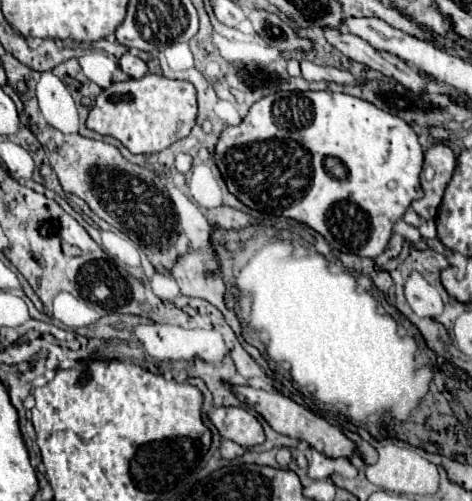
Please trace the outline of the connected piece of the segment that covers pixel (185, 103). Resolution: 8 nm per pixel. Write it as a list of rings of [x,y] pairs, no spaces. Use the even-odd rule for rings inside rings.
[[[146,74],[144,78],[138,78],[138,80],[130,78],[126,82],[112,84],[96,98],[96,104],[92,106],[90,116],[86,120],[86,126],[90,130],[118,138],[132,154],[160,152],[168,148],[170,144],[174,144],[176,140],[188,136],[194,124],[196,124],[196,88],[190,82],[170,80],[166,76],[156,76],[156,74]]]

